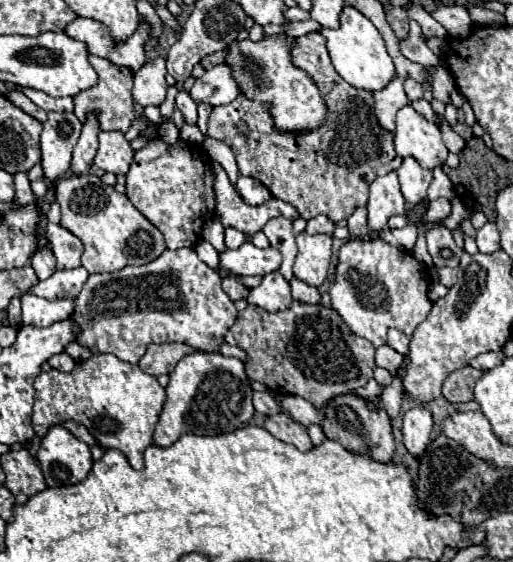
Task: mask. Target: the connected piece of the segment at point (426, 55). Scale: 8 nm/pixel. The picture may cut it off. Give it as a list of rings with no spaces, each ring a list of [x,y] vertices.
[[[410,20],[410,32],[408,32],[408,38],[404,42],[400,42],[400,50],[402,54],[412,60],[412,62],[418,62],[418,64],[438,64],[438,56],[426,46],[426,42],[422,40],[422,30],[420,30],[420,24]]]

